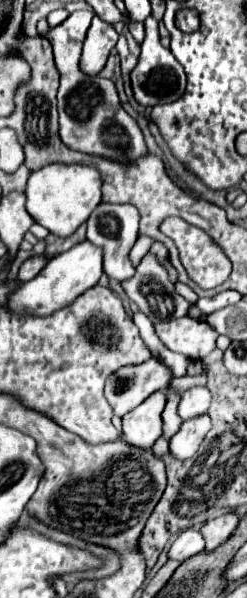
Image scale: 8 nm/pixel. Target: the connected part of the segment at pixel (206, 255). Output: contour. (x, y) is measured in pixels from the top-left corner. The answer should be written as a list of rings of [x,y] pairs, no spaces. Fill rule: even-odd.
[[[170,216],[160,224],[160,232],[166,234],[168,238],[174,240],[178,252],[180,252],[180,262],[186,268],[188,276],[202,288],[202,290],[210,290],[214,286],[220,286],[228,276],[230,276],[230,260],[224,256],[224,250],[214,244],[210,240],[210,236],[206,232],[202,232],[200,228],[180,220],[178,216]]]

